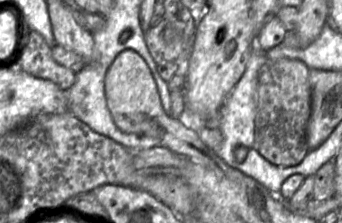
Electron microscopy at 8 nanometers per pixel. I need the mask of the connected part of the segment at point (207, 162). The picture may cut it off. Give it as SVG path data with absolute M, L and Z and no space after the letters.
M126 49L116 56L105 76L105 95L113 121L121 131L128 134L153 137L159 140L160 146L183 155L194 163L209 168L218 168L226 177L235 182L256 185L252 177L228 166L203 143L196 131L187 128L180 119L166 114L151 70L136 51Z

